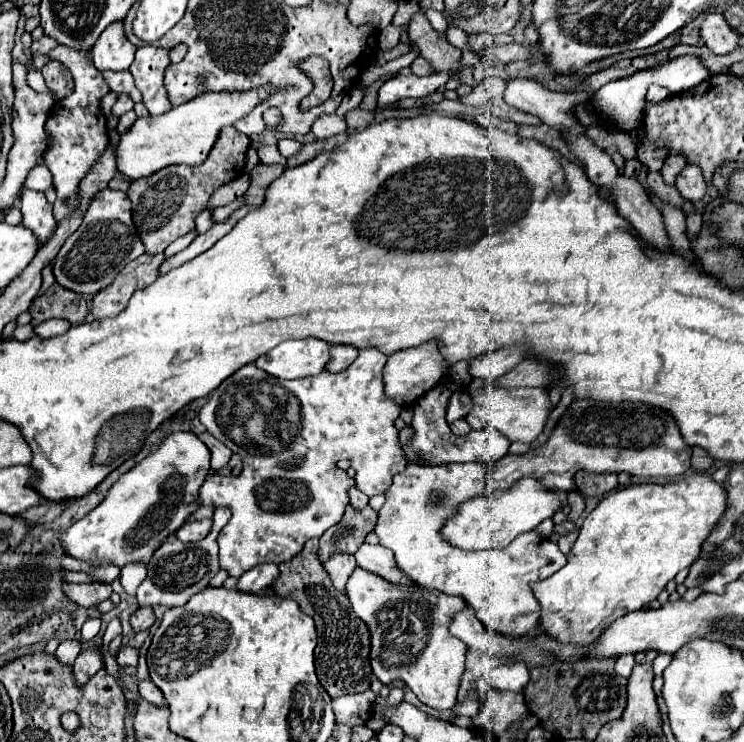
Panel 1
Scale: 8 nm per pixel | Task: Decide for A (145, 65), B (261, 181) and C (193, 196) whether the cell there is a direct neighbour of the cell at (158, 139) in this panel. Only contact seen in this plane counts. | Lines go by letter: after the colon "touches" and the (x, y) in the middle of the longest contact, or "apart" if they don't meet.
A: touches (162, 113)
B: apart
C: touches (186, 164)

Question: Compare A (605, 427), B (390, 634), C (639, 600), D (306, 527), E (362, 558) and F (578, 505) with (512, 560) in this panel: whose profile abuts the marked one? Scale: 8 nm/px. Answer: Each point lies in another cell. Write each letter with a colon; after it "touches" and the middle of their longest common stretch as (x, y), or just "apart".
A: touches (486, 478)
B: touches (443, 592)
C: touches (539, 581)
D: touches (394, 476)
E: touches (397, 563)
F: apart

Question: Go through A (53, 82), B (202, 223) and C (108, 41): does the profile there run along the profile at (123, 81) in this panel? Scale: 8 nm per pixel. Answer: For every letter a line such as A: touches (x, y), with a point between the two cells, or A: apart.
A: apart
B: apart
C: touches (114, 70)

